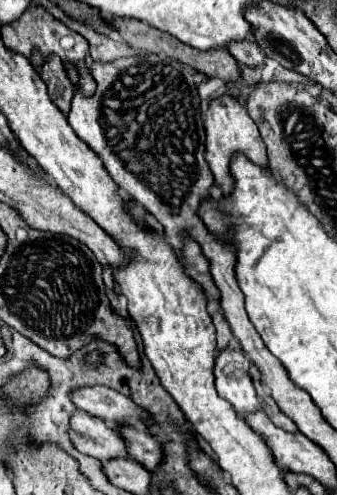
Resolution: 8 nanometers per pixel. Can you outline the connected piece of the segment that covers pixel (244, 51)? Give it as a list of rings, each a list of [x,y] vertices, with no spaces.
[[[247,38],[243,40],[233,40],[227,44],[227,50],[231,52],[231,56],[241,62],[241,64],[247,64],[247,66],[259,66],[267,60],[265,54],[261,54],[261,50],[257,48],[255,42],[249,42]]]

